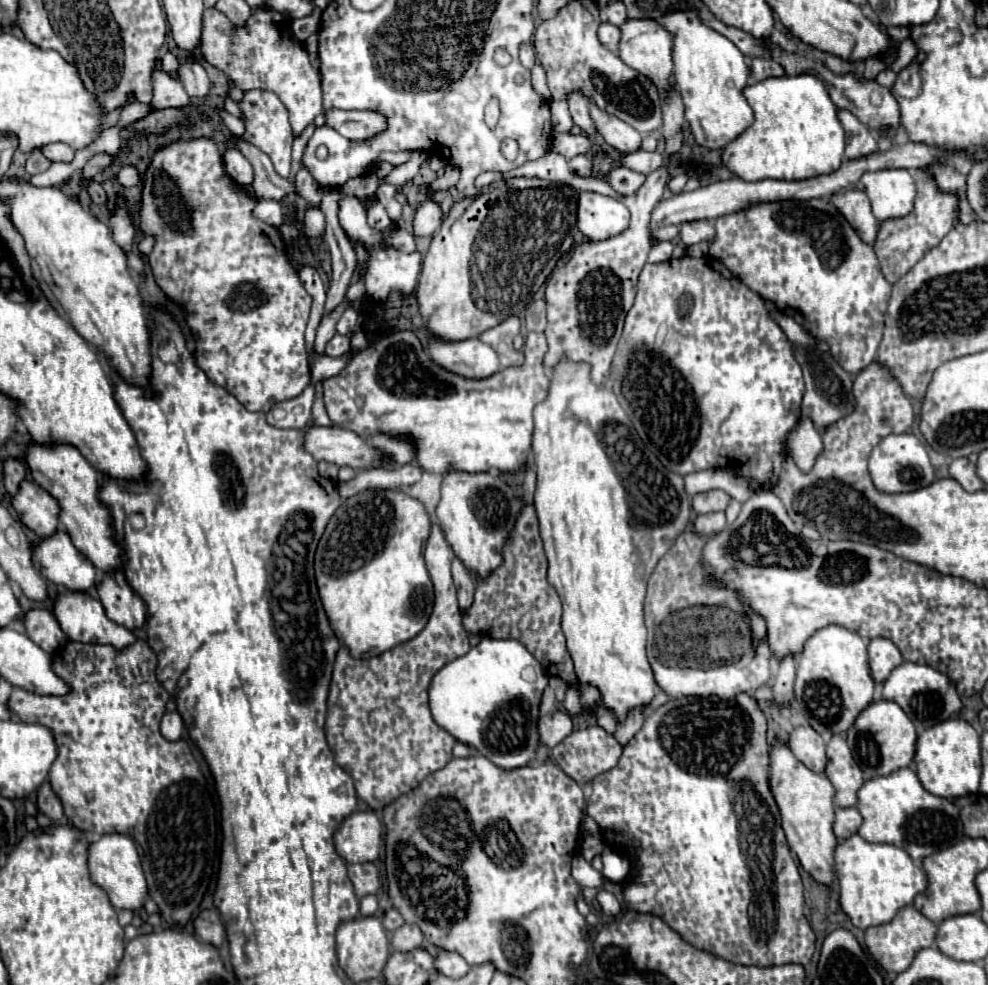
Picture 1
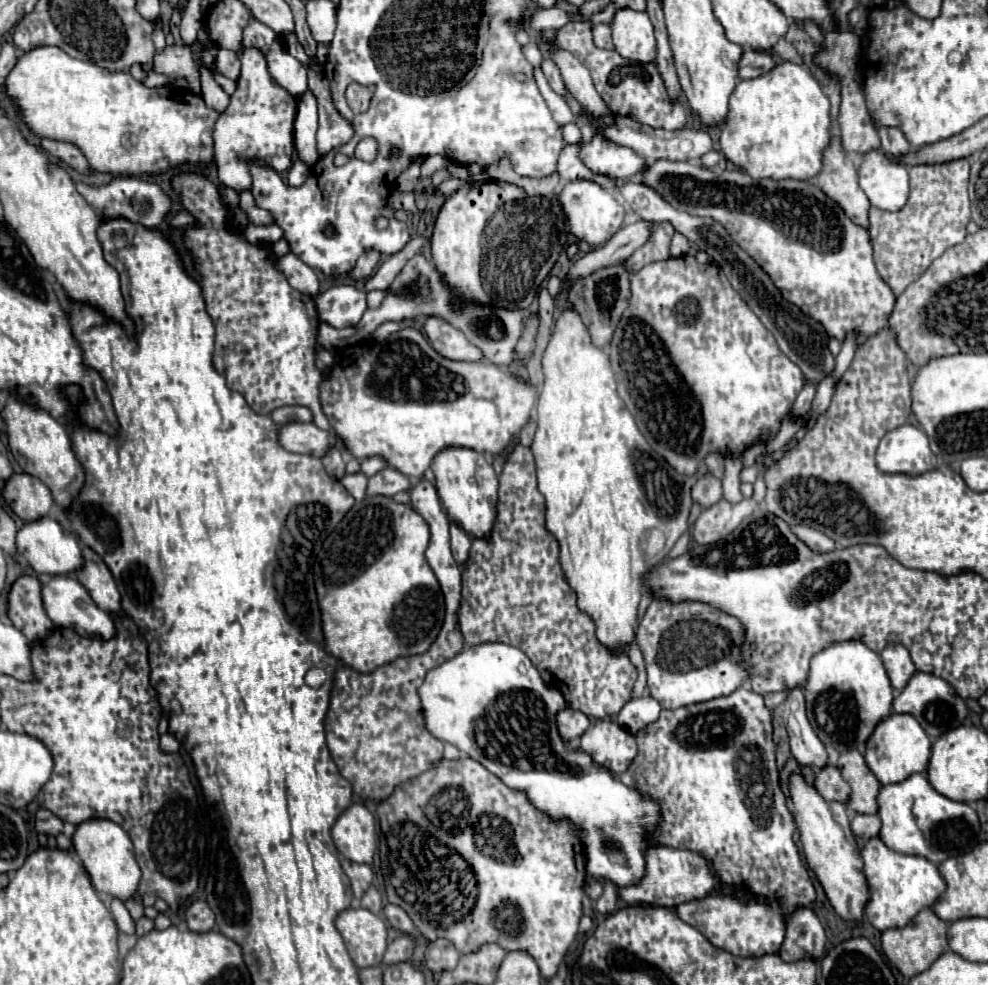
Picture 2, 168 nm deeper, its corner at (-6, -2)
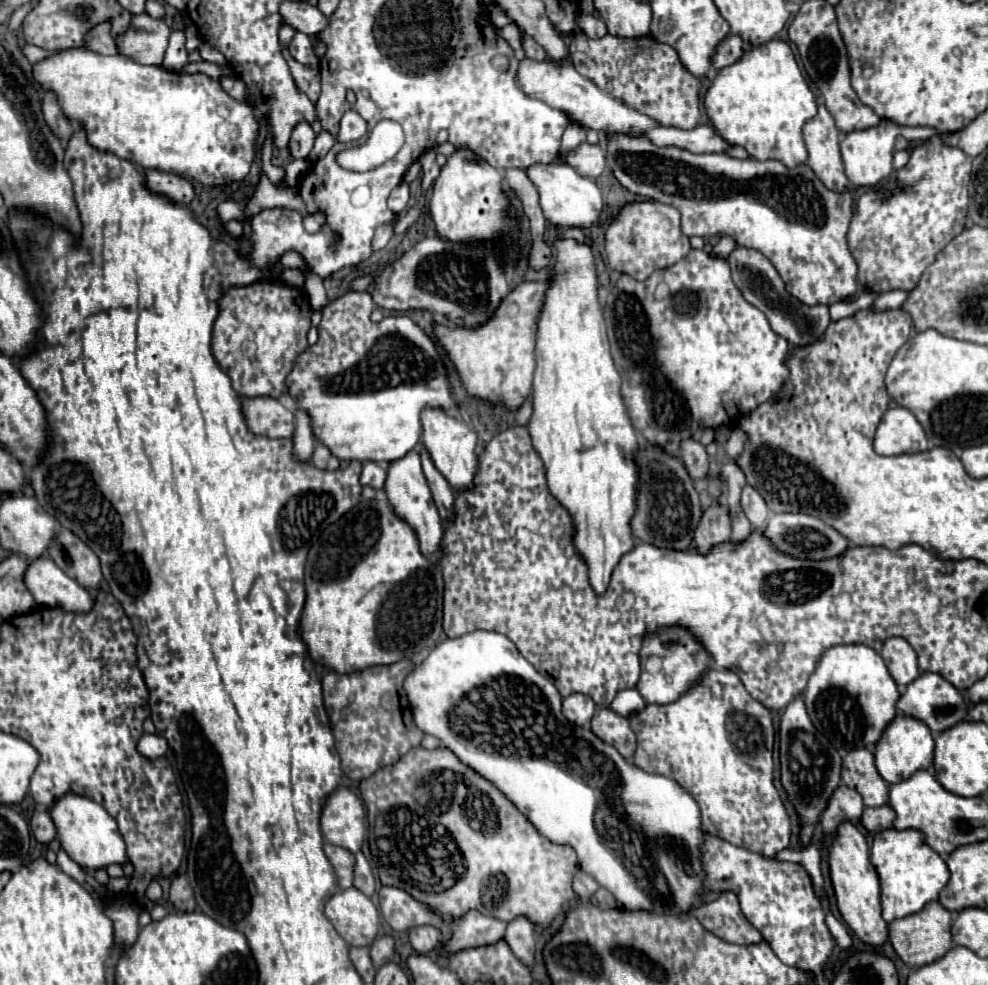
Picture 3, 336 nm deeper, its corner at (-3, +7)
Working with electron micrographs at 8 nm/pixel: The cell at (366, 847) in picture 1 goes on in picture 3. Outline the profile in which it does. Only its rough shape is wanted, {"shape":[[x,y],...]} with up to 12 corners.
{"shape":[[345,787],[327,797],[321,833],[351,853],[365,839],[363,801]]}

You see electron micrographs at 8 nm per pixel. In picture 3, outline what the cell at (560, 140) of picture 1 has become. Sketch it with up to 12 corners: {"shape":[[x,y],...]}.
{"shape":[[581,143],[567,163],[585,177],[599,177],[607,155],[597,143]]}

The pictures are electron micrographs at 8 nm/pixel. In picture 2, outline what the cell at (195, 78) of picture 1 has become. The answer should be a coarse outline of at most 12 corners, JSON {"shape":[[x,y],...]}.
{"shape":[[188,46],[154,54],[154,72],[184,76],[200,94],[198,66]]}

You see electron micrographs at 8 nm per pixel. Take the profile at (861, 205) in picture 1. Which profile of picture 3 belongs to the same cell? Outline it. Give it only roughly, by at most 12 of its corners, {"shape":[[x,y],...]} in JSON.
{"shape":[[827,107],[803,127],[807,165],[831,191],[849,191],[841,133]]}

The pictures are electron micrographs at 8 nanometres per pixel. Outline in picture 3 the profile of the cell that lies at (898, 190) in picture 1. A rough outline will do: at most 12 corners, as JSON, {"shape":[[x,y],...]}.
{"shape":[[883,121],[847,133],[841,157],[855,187],[893,173],[893,141],[925,129]]}

